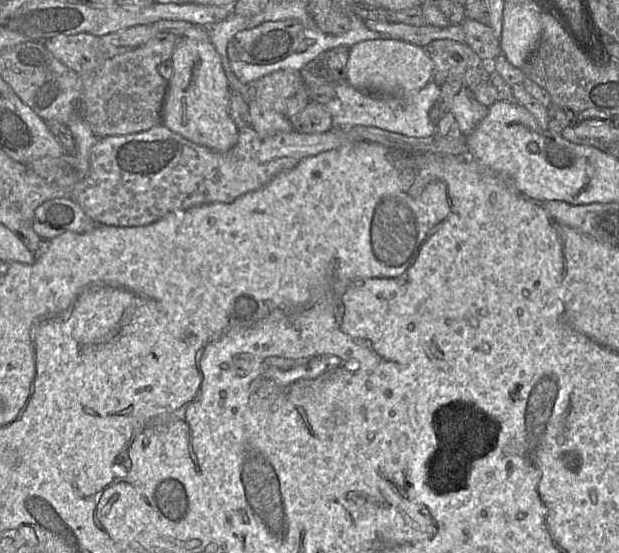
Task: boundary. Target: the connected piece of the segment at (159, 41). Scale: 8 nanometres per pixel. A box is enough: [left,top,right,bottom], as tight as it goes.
[78,32,181,136]

